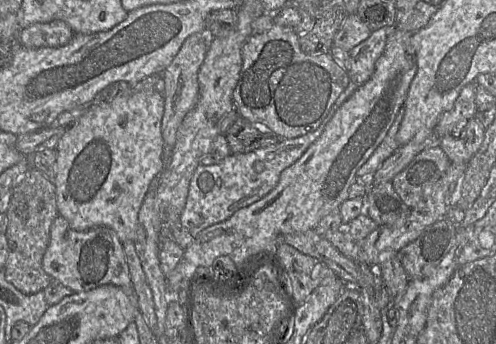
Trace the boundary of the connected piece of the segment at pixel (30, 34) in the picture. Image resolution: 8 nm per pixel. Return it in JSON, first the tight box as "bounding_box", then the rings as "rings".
{"bounding_box":[19,20,73,49],"rings":[[[62,20],[34,23],[21,30],[19,42],[29,49],[61,47],[70,42],[73,36],[70,26]]]}

